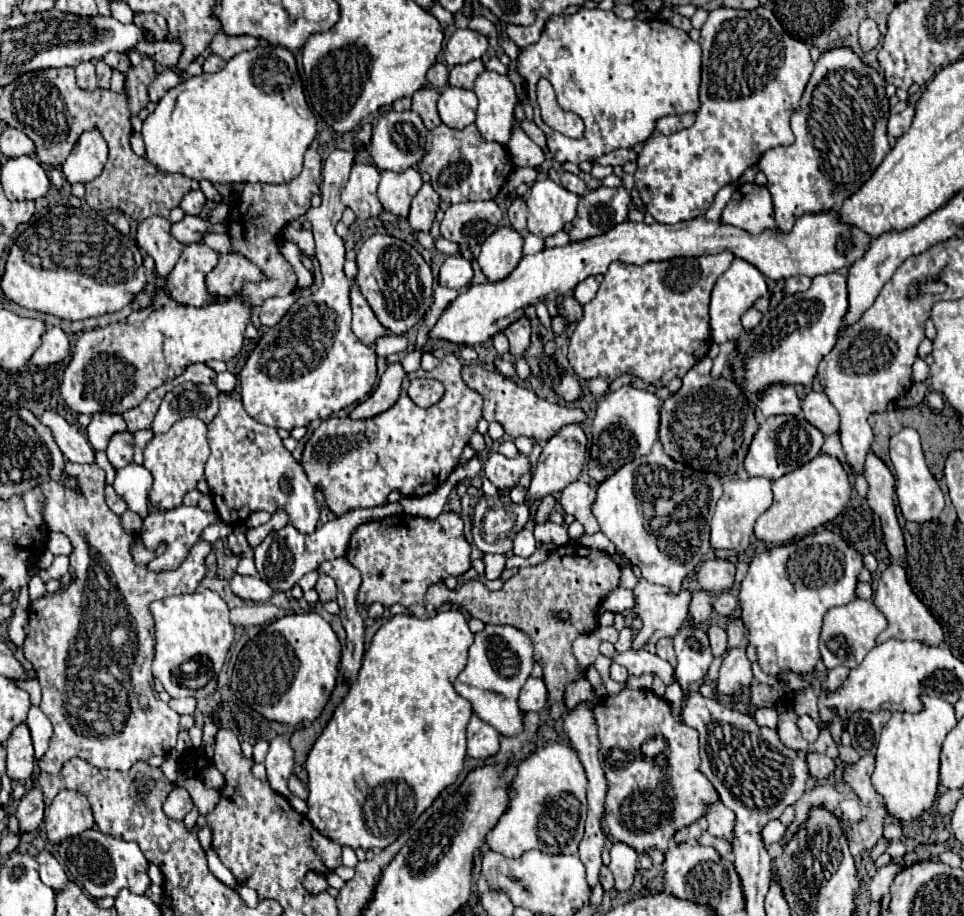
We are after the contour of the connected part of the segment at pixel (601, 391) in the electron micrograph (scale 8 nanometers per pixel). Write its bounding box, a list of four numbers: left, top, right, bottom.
[586,379,608,397]

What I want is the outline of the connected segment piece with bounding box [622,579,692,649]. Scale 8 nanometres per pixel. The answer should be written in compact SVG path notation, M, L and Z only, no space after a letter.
M640 579L638 585L632 589L632 593L636 598L636 605L632 610L623 611L622 615L625 617L630 612L634 612L644 623L642 629L632 639L632 649L644 649L646 643L654 643L662 637L674 637L678 633L678 629L682 627L682 623L688 615L688 605L692 599L690 591L682 589L678 595L672 595L672 593L668 593L668 589L654 585L654 583L648 583L646 579Z

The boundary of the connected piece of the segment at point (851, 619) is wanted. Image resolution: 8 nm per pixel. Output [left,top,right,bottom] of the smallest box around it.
[820,599,888,669]

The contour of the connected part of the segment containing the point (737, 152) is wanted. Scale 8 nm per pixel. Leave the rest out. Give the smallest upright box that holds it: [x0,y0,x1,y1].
[634,7,814,223]

